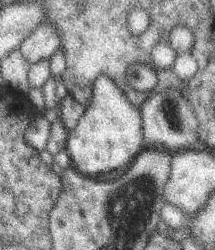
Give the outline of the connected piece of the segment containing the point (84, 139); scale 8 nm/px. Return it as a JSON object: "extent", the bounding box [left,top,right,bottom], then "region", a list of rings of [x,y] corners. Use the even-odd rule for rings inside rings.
{"extent":[65,76,145,176],"region":[[[105,76],[94,79],[91,86],[91,99],[79,116],[73,129],[67,131],[65,150],[70,158],[70,167],[82,176],[108,172],[133,161],[134,157],[145,149],[141,133],[141,114],[139,107],[129,103],[121,88]]]}

